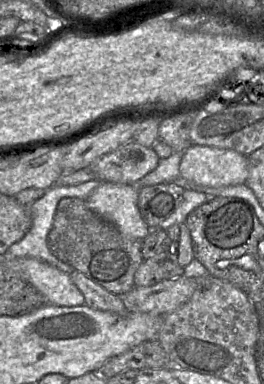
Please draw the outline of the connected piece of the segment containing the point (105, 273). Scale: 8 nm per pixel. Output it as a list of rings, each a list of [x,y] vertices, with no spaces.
[[[84,199],[60,201],[47,246],[60,261],[83,273],[107,291],[124,296],[134,287],[134,275],[143,262],[142,240],[123,235],[114,225],[97,215]]]

